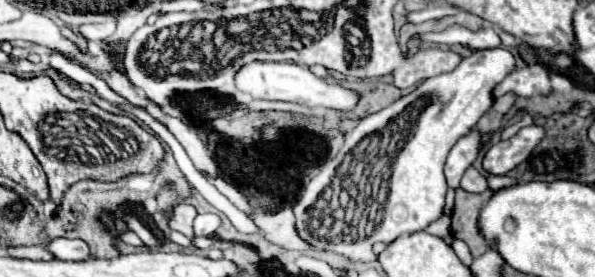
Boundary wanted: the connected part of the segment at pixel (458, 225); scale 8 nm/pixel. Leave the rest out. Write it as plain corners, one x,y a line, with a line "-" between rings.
458,188
456,192
456,206
452,214
452,236
460,238
468,244
474,258
482,256
488,248
486,238
482,236
478,228
478,214
484,208
484,204
492,198
492,190
484,190
480,194
470,194

